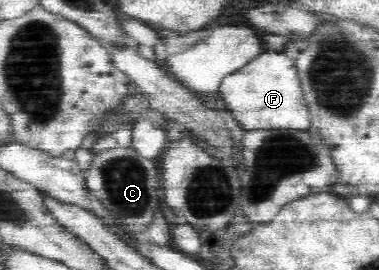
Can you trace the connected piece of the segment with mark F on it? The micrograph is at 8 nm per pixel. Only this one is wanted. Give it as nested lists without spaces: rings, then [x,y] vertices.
[[[262,51],[237,71],[225,75],[219,97],[233,121],[247,131],[304,130],[310,127],[310,113],[297,83],[293,62],[277,51]]]

